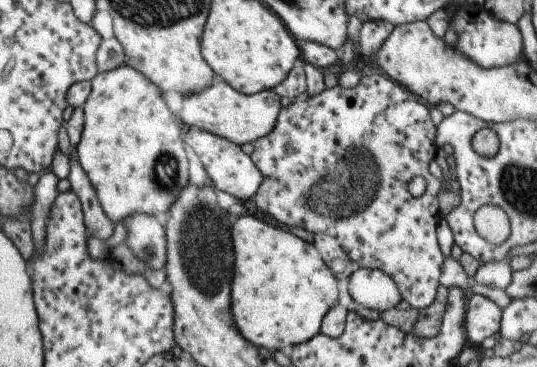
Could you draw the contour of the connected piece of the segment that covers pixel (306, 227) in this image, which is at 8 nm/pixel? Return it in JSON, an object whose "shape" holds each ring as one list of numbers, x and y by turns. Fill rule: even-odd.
{"shape":[[369,72,360,78,359,83,354,88,346,89,339,85,324,88,319,94,309,97,307,100,297,98,290,102,287,107,280,107,272,131,263,138,255,139,252,142,253,151,250,154,250,159,262,176,259,188,252,196,253,204,261,212,269,214,275,222,283,224,283,228,291,228,291,232,299,232,299,228,303,228,303,232,327,232,327,228,331,228,331,232,339,232,339,244,352,263,357,264,357,267,361,269,379,269,386,272,399,286,401,298,406,300,411,308,419,310,427,308,435,298,438,287,437,279,444,259,435,239,435,227,441,218,437,209,437,194,439,194,440,184,428,169,428,164,434,159,437,147,434,142,436,127,428,110,429,106,405,87,397,84,389,77,385,78,383,74],[415,176,419,176,425,181,424,192,419,197,413,197,407,191,407,184]]}

